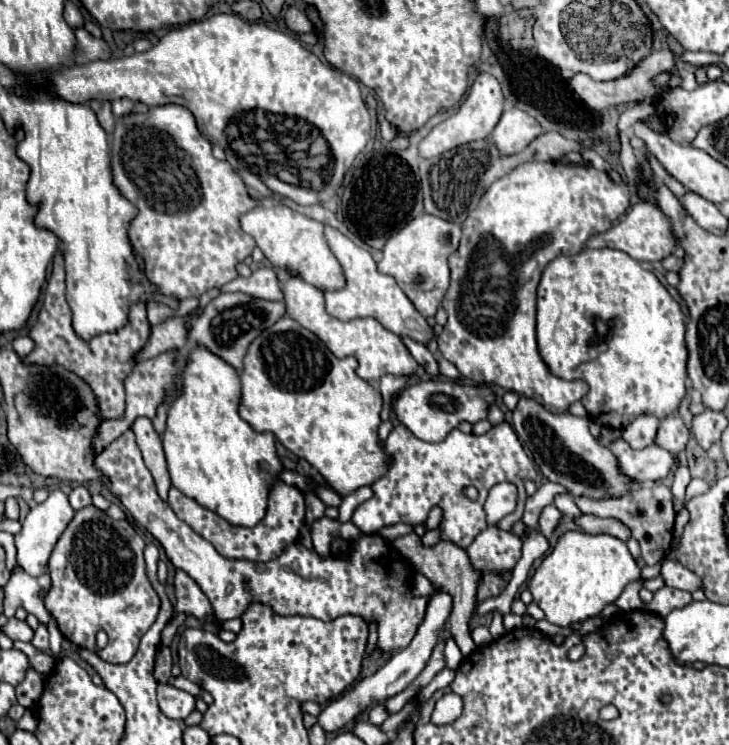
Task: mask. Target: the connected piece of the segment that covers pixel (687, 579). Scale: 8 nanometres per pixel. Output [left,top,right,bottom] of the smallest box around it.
[661,559,701,593]

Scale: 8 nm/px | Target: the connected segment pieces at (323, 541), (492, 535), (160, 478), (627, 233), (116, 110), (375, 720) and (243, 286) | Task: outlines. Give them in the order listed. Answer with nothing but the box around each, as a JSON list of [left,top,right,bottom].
[[311,517,361,557],[465,525,523,605],[133,417,171,501],[587,201,677,261],[113,99,133,117],[369,701,389,725],[221,267,283,301]]

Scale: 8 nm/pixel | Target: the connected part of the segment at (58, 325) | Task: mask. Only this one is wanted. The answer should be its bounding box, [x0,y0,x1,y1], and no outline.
[23,249,151,419]

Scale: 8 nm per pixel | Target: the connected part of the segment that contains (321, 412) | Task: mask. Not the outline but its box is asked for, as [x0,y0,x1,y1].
[241,315,391,497]

